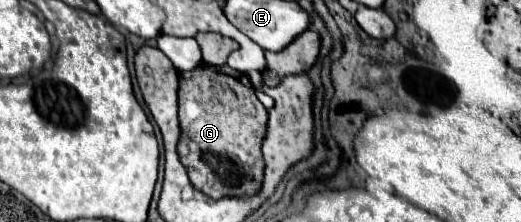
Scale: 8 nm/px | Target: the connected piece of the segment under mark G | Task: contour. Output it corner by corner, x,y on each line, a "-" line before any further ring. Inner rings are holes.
205,66
191,72
181,72
179,82
179,122
181,122
181,140
179,140
179,156
189,172
191,184
207,194
213,200
225,196
255,196
263,184
263,156
261,156
261,142
267,134
267,110
257,100
255,88
249,82
247,74
235,72
227,66

